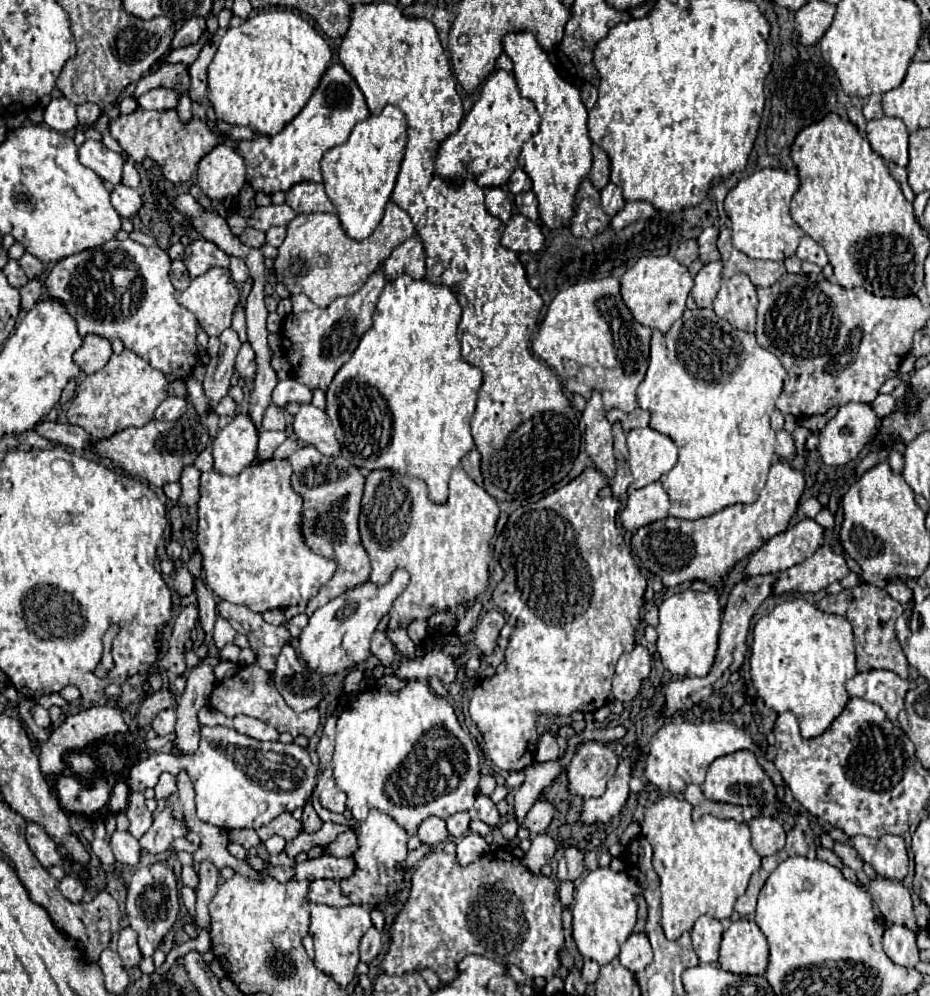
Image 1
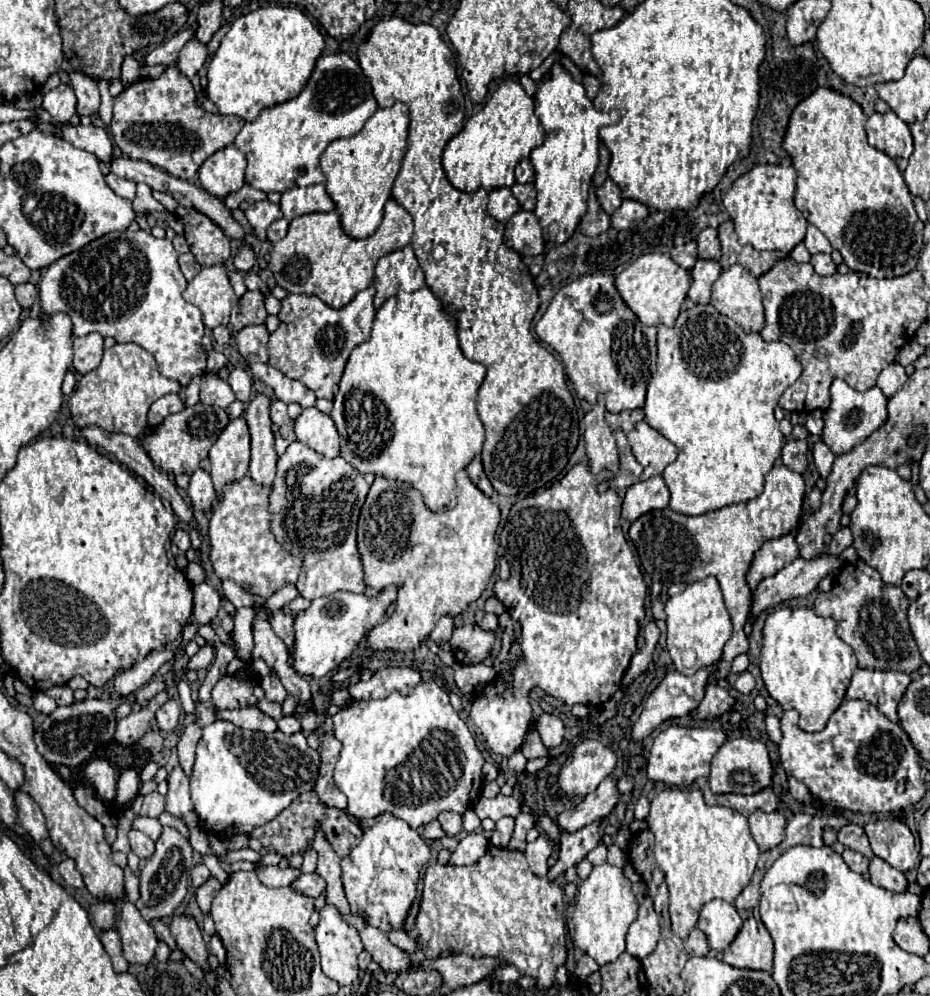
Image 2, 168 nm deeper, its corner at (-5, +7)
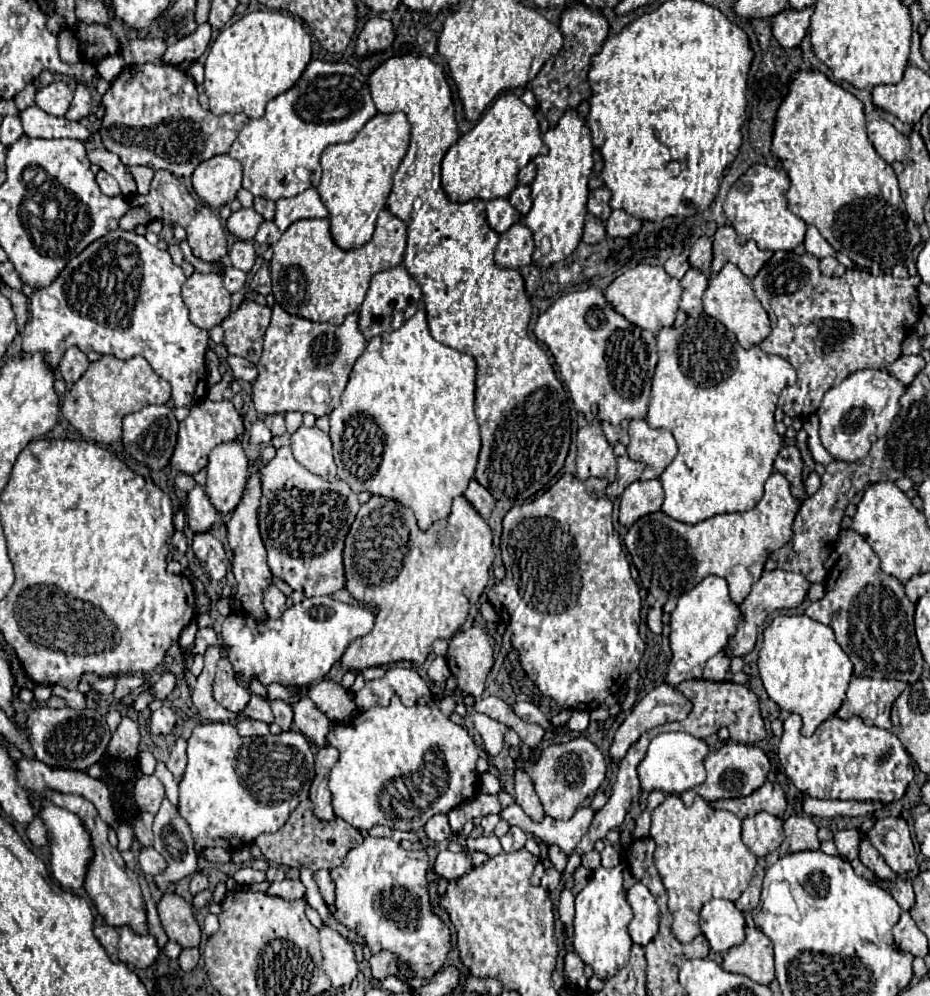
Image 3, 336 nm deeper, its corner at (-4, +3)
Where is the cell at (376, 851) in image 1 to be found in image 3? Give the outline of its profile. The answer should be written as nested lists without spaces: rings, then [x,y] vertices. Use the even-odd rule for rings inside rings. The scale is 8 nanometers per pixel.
[[[367,836],[363,844],[347,852],[341,866],[331,870],[331,878],[335,882],[335,920],[357,932],[369,950],[375,954],[379,950],[393,952],[399,964],[409,964],[413,968],[415,978],[433,976],[445,962],[451,950],[451,930],[437,916],[429,902],[427,890],[427,852],[425,850],[405,850],[399,842],[391,838],[373,838]]]

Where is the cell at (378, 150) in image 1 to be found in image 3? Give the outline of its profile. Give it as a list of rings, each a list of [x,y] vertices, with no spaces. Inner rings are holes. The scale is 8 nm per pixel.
[[[393,112],[393,114],[375,114],[355,136],[355,140],[347,144],[333,144],[327,146],[321,154],[321,168],[323,168],[323,178],[321,184],[317,186],[317,192],[321,196],[321,202],[329,210],[329,224],[331,224],[331,236],[333,242],[341,250],[355,250],[367,244],[373,236],[375,230],[375,218],[381,208],[385,208],[387,196],[391,192],[393,184],[393,174],[397,172],[403,156],[407,154],[409,148],[409,122],[403,112]]]

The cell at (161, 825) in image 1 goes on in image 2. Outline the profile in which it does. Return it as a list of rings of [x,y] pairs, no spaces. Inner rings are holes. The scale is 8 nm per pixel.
[[[176,766],[168,776],[168,794],[166,794],[164,810],[168,814],[172,814],[174,818],[180,818],[188,826],[198,826],[198,816],[196,816],[196,812],[192,808],[192,800],[190,800],[188,778],[180,766]]]

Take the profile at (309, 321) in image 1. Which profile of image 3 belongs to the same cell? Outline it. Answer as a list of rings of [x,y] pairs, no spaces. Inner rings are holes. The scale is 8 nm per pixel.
[[[279,304],[273,306],[271,324],[263,336],[263,354],[255,364],[257,378],[253,382],[253,404],[259,414],[287,414],[287,412],[311,412],[317,418],[329,416],[339,406],[339,396],[347,386],[349,374],[353,370],[355,360],[363,354],[367,340],[357,328],[357,314],[345,318],[341,326],[333,326],[327,322],[315,324],[311,320],[287,314]]]

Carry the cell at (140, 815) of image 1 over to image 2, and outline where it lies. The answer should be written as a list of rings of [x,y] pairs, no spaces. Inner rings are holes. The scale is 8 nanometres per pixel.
[[[152,792],[144,798],[144,804],[142,804],[142,810],[138,816],[142,818],[158,818],[164,810],[164,796],[160,796],[158,792]]]

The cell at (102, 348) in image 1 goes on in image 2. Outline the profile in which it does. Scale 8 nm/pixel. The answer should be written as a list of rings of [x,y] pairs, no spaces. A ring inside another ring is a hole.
[[[92,332],[82,338],[74,338],[74,362],[72,368],[80,374],[86,374],[98,368],[104,356],[104,338],[98,332]]]

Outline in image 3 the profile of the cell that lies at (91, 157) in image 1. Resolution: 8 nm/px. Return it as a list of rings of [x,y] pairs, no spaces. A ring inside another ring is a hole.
[[[29,106],[19,112],[21,126],[31,138],[77,138],[89,140],[91,132],[79,122],[71,122],[65,118],[51,116],[43,112],[39,106]]]

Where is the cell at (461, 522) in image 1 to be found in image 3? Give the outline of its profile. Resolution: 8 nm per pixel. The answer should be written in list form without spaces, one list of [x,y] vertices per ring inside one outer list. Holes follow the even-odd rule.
[[[371,496],[371,498],[361,506],[361,510],[357,512],[357,516],[355,516],[355,520],[353,520],[353,524],[351,524],[351,528],[349,528],[349,534],[347,534],[347,540],[345,540],[345,548],[343,548],[343,566],[345,566],[345,580],[347,580],[345,590],[347,590],[361,606],[367,606],[367,608],[375,606],[375,628],[373,628],[369,634],[365,634],[365,636],[361,636],[361,638],[357,638],[357,640],[353,640],[353,642],[349,644],[349,648],[345,650],[345,654],[343,654],[341,660],[339,660],[341,668],[343,668],[345,672],[361,672],[361,670],[371,668],[371,666],[383,666],[383,664],[401,662],[401,660],[407,660],[407,662],[413,662],[413,664],[423,664],[423,662],[427,660],[427,656],[429,656],[429,652],[431,652],[435,640],[439,640],[439,638],[449,640],[449,638],[463,626],[463,622],[465,622],[465,618],[467,618],[467,614],[469,614],[469,608],[471,608],[473,604],[477,604],[477,600],[479,600],[483,588],[487,586],[489,568],[491,568],[491,564],[493,564],[493,558],[495,558],[495,552],[493,552],[493,546],[491,546],[491,528],[489,528],[487,522],[477,514],[477,510],[467,502],[465,496],[455,498],[455,500],[453,500],[453,506],[451,506],[449,518],[443,520],[443,522],[435,522],[427,532],[421,532],[421,530],[419,530],[417,520],[415,520],[415,516],[413,516],[413,512],[411,512],[409,508],[401,506],[401,504],[395,502],[395,500],[383,498],[383,496]]]

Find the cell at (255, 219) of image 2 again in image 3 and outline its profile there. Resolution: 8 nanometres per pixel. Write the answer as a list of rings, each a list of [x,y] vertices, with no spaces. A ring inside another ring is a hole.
[[[241,208],[229,216],[227,230],[233,236],[237,236],[239,240],[253,240],[261,222],[263,222],[263,218],[253,208]]]

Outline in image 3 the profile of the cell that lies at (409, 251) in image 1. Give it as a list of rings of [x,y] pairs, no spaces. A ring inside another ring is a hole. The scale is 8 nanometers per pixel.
[[[395,266],[391,270],[383,270],[377,272],[371,278],[371,286],[369,292],[359,308],[359,330],[361,334],[371,340],[375,336],[385,336],[387,332],[393,332],[395,328],[399,328],[403,322],[407,322],[421,306],[421,288],[419,284],[405,272],[403,266]]]

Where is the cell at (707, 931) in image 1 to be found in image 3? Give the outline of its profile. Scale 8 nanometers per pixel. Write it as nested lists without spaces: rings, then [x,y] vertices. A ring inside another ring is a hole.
[[[709,900],[701,910],[701,930],[711,950],[727,952],[745,940],[745,918],[731,900]]]

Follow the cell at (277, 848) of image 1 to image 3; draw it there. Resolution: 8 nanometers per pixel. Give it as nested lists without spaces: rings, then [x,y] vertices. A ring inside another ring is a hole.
[[[241,866],[233,878],[241,884],[241,886],[249,886],[249,884],[255,884],[255,882],[263,882],[265,880],[265,872],[261,870],[253,870],[251,866]]]

